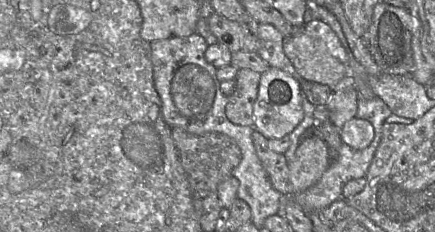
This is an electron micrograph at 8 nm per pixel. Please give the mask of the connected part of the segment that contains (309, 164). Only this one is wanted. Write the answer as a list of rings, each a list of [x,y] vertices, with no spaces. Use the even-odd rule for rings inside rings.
[[[320,136],[302,139],[287,162],[290,195],[301,193],[315,185],[329,165],[328,148]]]

